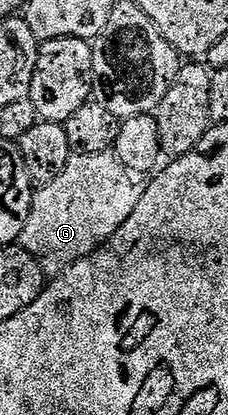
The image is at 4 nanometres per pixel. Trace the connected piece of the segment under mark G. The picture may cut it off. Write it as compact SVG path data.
M86 149L81 153L71 154L66 166L43 183L46 184L42 188L39 186L34 192L34 200L28 213L28 225L24 229L22 239L29 250L40 256L42 270L56 273L77 259L89 255L91 251L97 251L101 244L114 236L116 229L120 229L120 225L124 225L124 221L132 217L132 209L140 205L140 197L144 197L146 192L147 180L143 172L124 165L113 150Z

